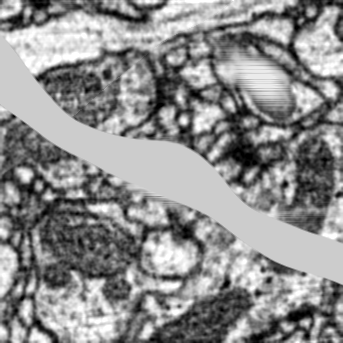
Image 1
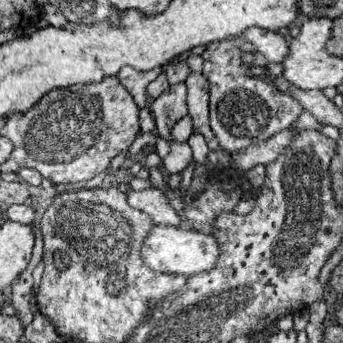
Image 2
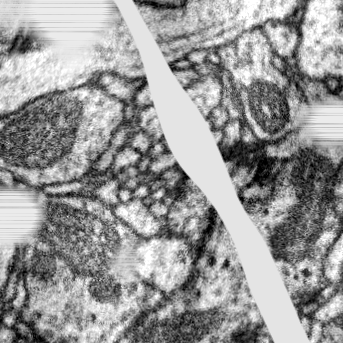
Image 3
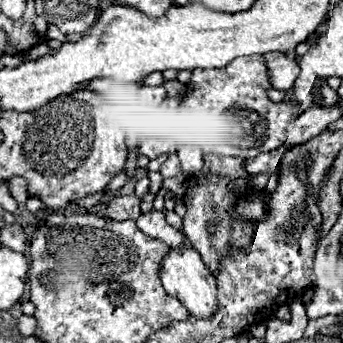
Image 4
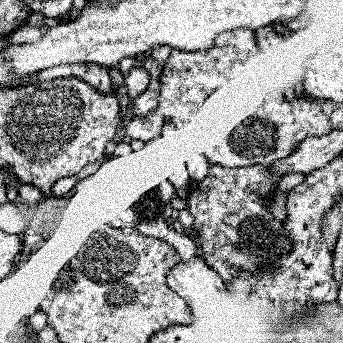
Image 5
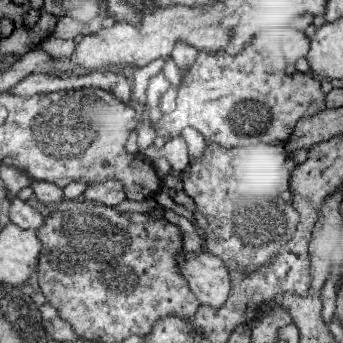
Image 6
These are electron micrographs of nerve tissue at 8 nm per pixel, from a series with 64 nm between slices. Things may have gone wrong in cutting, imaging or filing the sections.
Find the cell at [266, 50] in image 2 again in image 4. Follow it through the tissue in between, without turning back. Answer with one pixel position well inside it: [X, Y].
[284, 70]

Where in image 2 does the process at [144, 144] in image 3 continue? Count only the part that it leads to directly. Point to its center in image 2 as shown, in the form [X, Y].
[144, 138]

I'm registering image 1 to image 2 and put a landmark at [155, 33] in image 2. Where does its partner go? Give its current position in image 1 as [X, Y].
[155, 20]

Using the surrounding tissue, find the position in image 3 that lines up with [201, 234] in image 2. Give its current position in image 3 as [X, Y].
[173, 235]

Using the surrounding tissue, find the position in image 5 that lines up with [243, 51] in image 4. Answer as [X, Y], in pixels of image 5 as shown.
[219, 27]

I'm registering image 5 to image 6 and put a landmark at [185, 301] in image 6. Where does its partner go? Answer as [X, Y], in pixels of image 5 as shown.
[185, 319]

